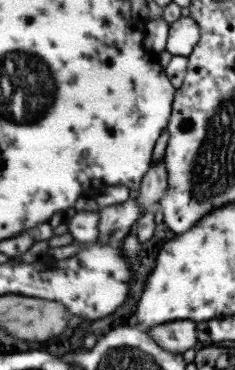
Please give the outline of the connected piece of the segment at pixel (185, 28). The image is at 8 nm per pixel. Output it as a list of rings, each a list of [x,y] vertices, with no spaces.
[[[192,17],[171,24],[166,51],[174,56],[190,57],[202,39],[200,25]]]

